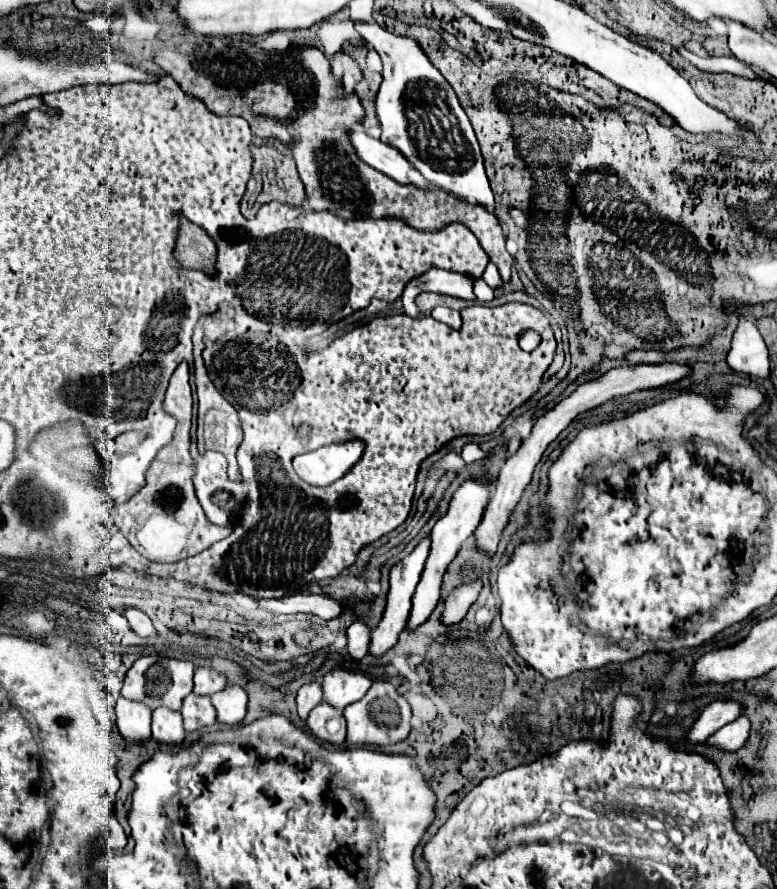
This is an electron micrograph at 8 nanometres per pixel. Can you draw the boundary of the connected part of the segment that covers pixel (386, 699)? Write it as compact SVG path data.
M374 681L370 691L360 701L344 709L344 717L348 721L348 745L390 745L408 737L412 711L408 701L390 681Z

